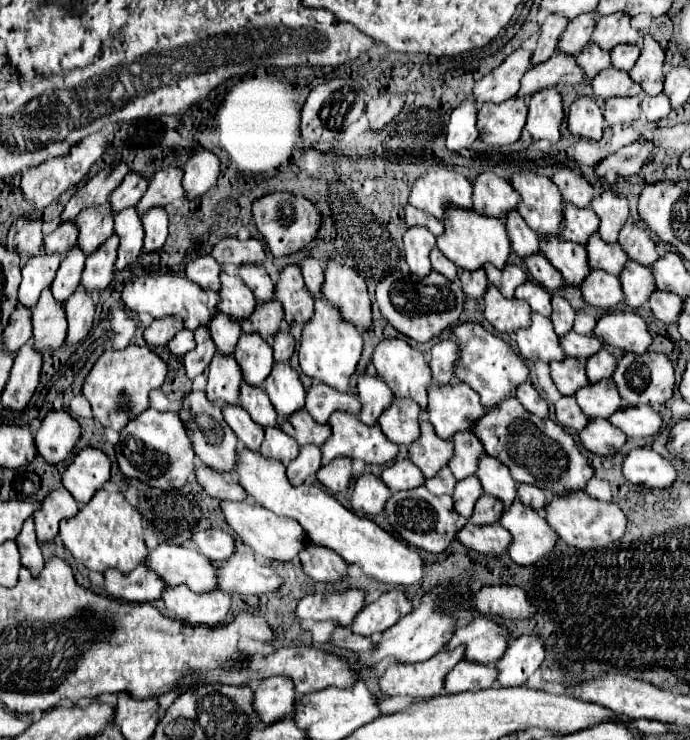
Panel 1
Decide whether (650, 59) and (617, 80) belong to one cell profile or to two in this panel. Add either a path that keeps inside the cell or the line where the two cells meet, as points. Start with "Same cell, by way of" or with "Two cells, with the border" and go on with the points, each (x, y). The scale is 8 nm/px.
Two cells, with the border (629, 72), (629, 76), (632, 77), (634, 81), (637, 81), (638, 83), (640, 83), (640, 85), (642, 85), (643, 95)

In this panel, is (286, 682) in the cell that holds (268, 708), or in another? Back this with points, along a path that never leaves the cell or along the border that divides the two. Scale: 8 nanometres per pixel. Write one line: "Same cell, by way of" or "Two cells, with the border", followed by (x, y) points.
Same cell, by way of (274, 708)

